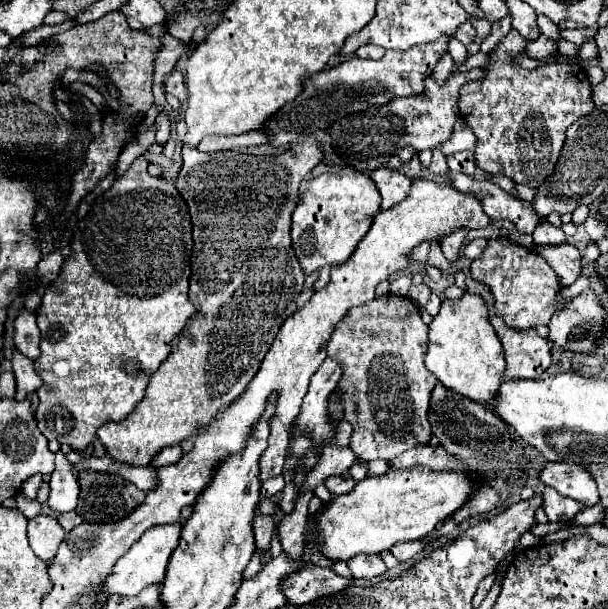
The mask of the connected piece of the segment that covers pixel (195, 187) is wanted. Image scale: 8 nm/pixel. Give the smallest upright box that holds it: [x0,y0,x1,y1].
[97,140,321,466]

